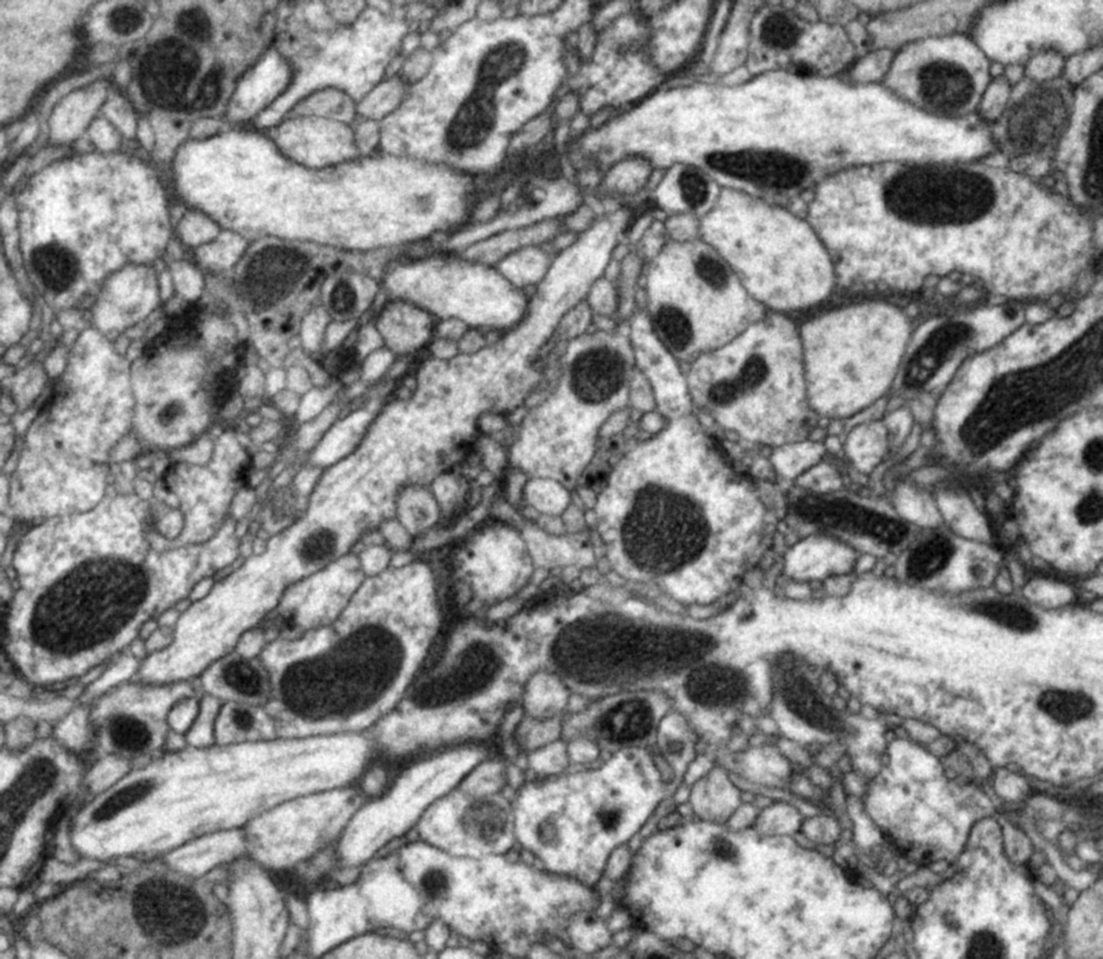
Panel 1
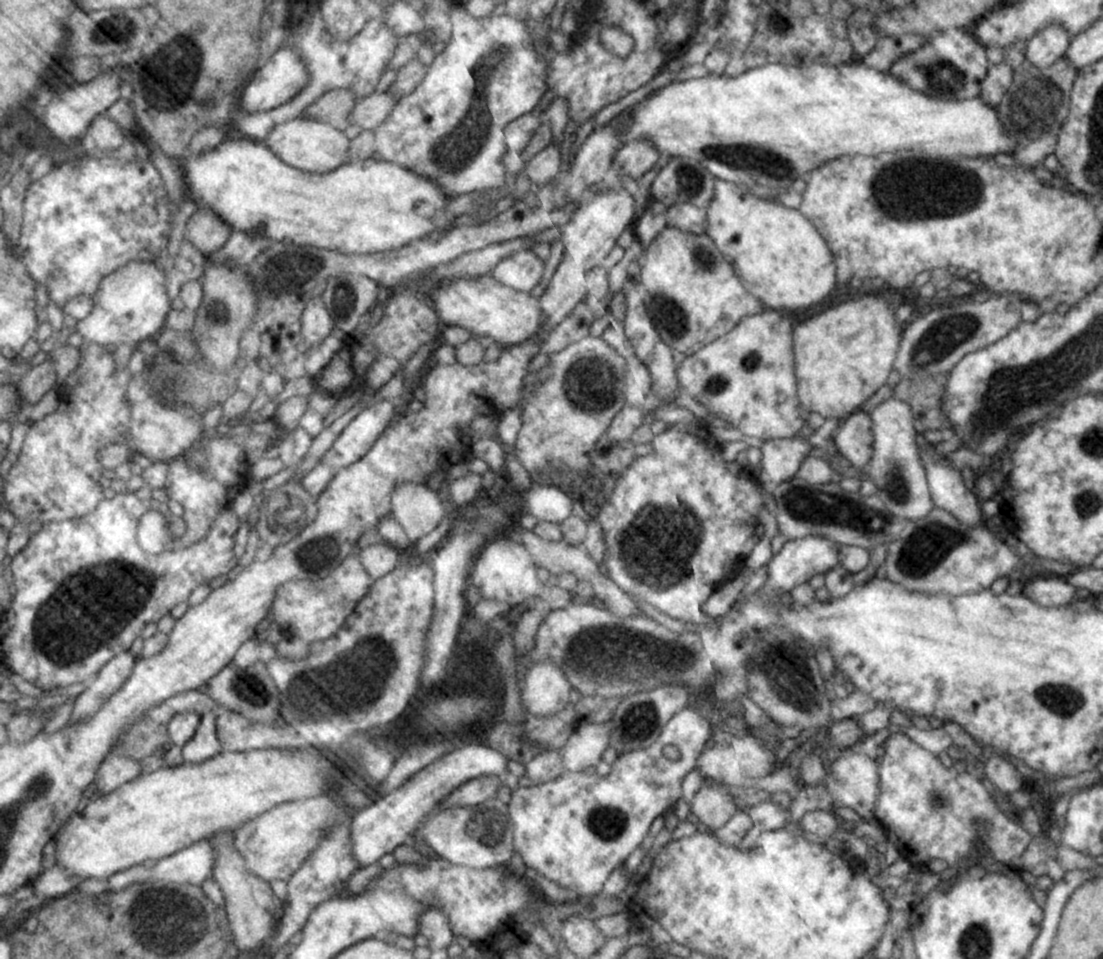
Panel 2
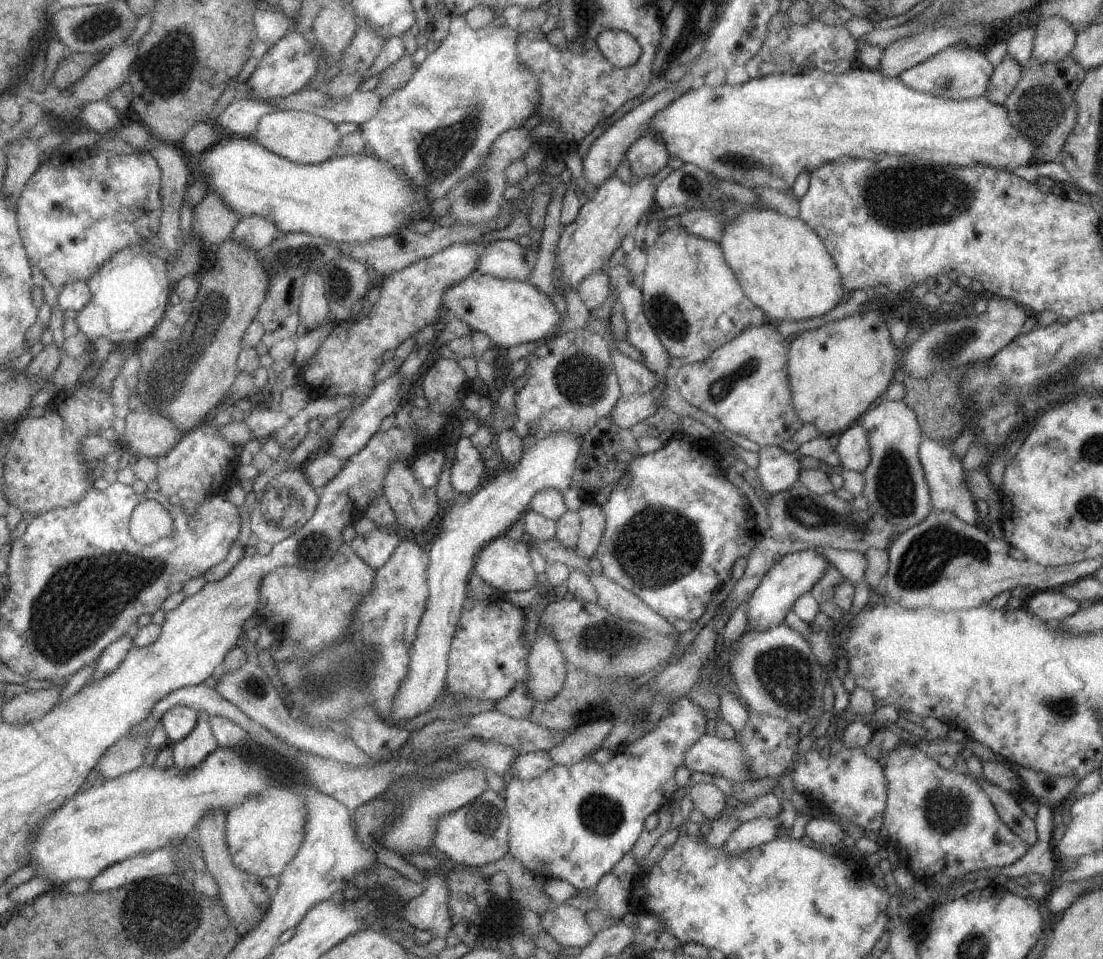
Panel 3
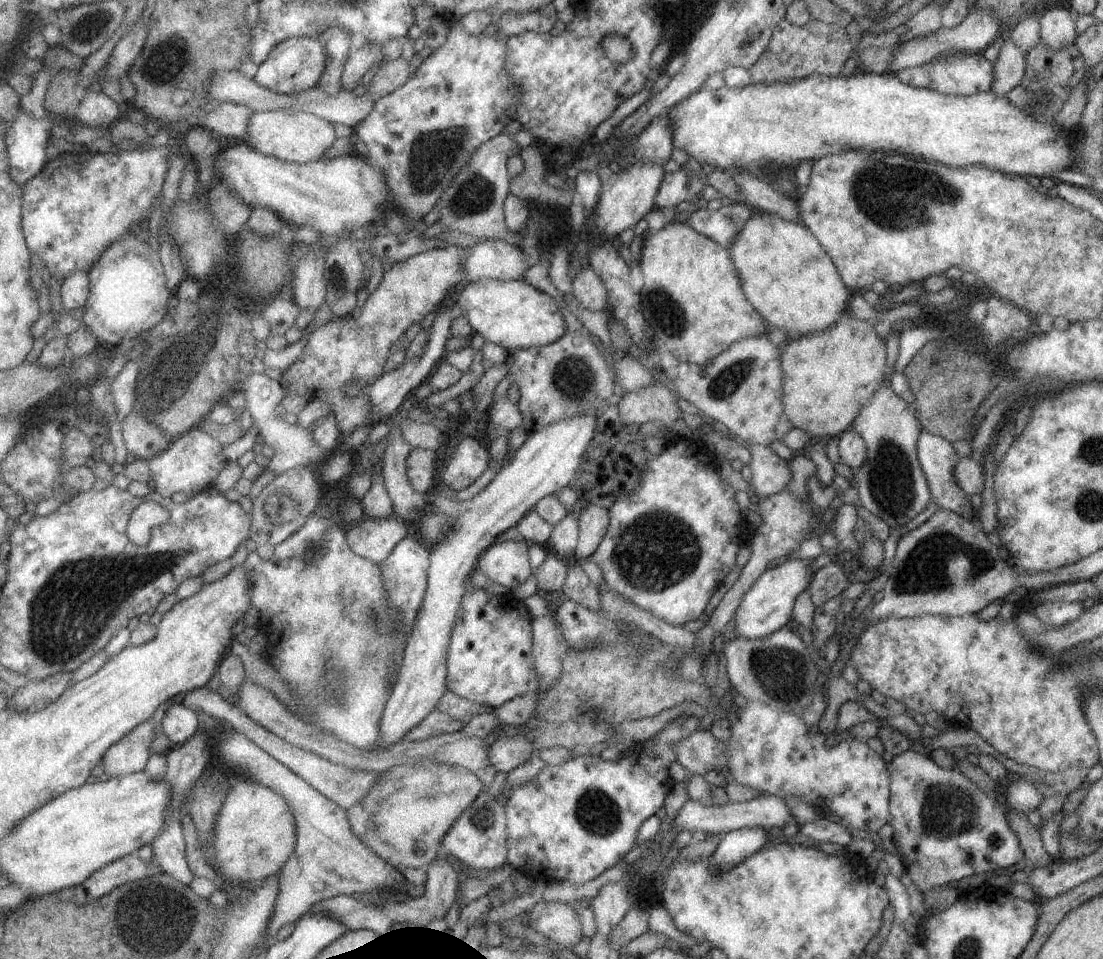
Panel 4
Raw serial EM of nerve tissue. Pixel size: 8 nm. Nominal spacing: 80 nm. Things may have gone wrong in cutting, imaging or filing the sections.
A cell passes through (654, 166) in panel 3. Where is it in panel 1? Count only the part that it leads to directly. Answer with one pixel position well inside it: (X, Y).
(631, 175)

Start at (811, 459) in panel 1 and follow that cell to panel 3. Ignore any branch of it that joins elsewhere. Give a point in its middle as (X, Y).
(778, 470)

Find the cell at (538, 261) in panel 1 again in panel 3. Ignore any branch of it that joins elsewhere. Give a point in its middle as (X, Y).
(507, 260)

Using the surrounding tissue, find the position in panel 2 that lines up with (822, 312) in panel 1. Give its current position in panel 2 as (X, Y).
(819, 305)

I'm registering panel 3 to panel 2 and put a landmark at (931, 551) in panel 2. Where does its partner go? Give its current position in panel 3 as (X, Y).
(934, 558)

